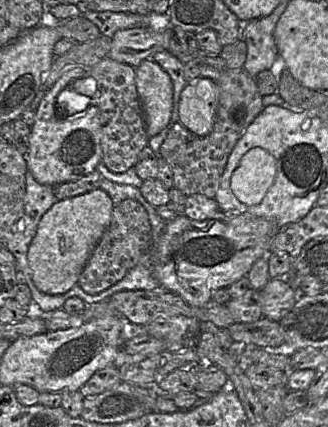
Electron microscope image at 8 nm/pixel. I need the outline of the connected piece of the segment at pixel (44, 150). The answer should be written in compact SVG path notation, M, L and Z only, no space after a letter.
M73 67L64 71L60 78L45 93L37 108L34 124L30 127L29 150L24 158L27 163L28 171L32 174L34 179L42 185L55 186L64 182L79 180L96 171L96 166L101 161L101 121L98 107L95 105L89 106L85 114L76 119L70 119L68 116L59 118L57 114L56 99L60 91L64 88L69 89L70 83L77 78L82 76L82 79L92 77L90 75L85 76L85 71L88 68L91 67Z

